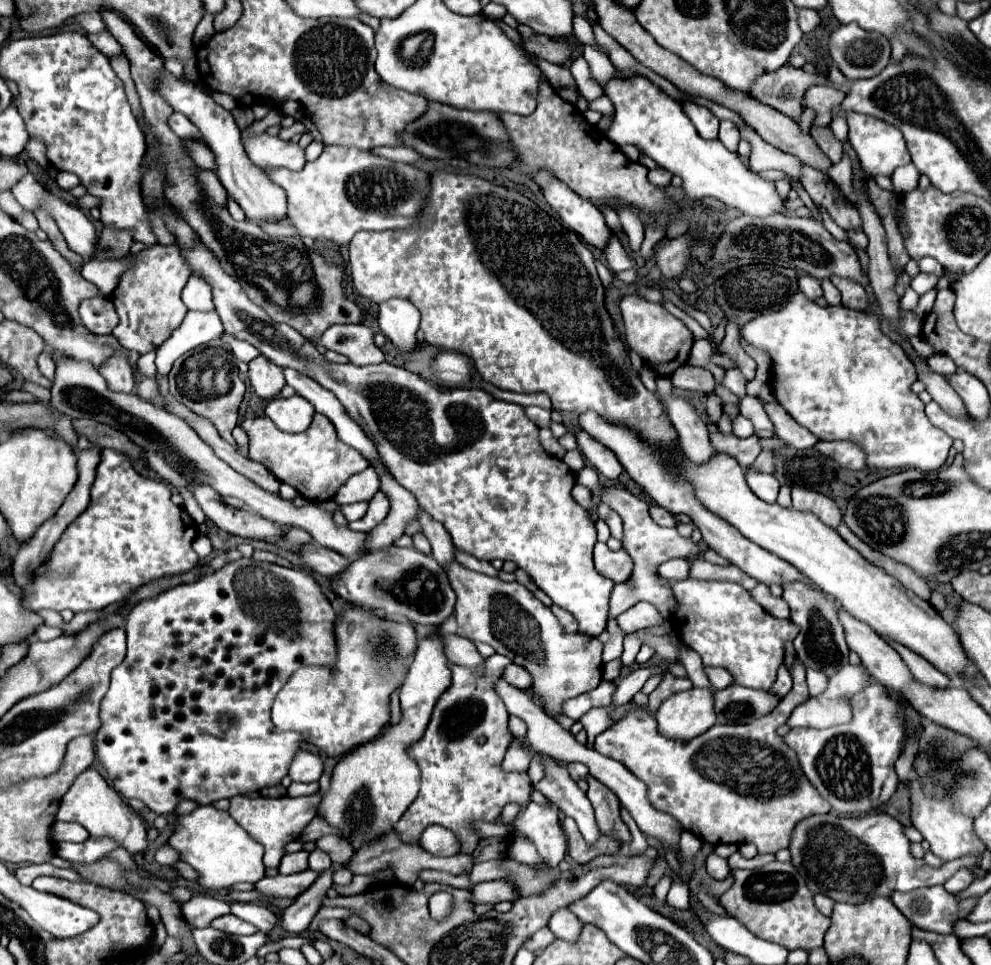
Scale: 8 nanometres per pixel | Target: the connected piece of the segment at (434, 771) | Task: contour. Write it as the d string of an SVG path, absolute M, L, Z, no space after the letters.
M493 654L485 660L483 676L461 666L451 666L451 688L439 698L423 738L409 746L409 754L417 760L421 772L421 788L409 810L395 822L395 832L405 844L419 844L425 828L439 824L459 838L463 854L473 854L481 840L475 832L475 822L497 822L505 804L525 806L531 800L529 774L505 772L501 768L513 734L507 728L509 714L495 694L493 682L503 674L507 664L513 664L513 660Z

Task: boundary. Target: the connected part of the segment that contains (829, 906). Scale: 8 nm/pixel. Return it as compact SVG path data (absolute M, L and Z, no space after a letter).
M824 893L816 894L814 897L815 905L825 916L830 916L835 902Z

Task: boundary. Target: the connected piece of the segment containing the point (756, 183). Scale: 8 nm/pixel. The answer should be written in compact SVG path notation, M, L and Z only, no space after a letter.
M631 76L631 78L615 78L605 86L605 94L611 98L611 102L615 104L615 118L611 128L607 130L607 138L611 142L615 142L617 146L625 146L625 144L633 144L645 150L645 154L649 158L653 158L661 168L669 170L671 174L677 174L683 178L683 194L685 200L693 202L699 200L703 196L713 196L719 198L721 202L725 202L727 206L739 208L741 214L747 216L773 216L773 214L781 214L781 216L789 216L789 210L785 208L785 200L777 194L775 190L775 182L761 178L759 174L751 172L739 158L737 152L729 152L723 144L719 144L719 140L703 140L695 126L691 124L691 120L687 118L687 114L683 112L683 104L673 100L671 96L667 96L661 88L657 88L651 80L643 78L643 76Z

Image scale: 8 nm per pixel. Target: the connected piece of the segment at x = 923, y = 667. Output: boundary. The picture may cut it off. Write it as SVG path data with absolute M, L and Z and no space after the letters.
M887 640L887 642L891 642L891 646L895 646L895 650L901 654L903 662L909 666L911 674L915 676L915 680L919 680L921 684L931 686L931 688L949 688L951 686L951 678L945 676L943 672L935 670L933 664L929 664L925 658L921 658L919 654L907 650L901 644L895 644L893 640Z

